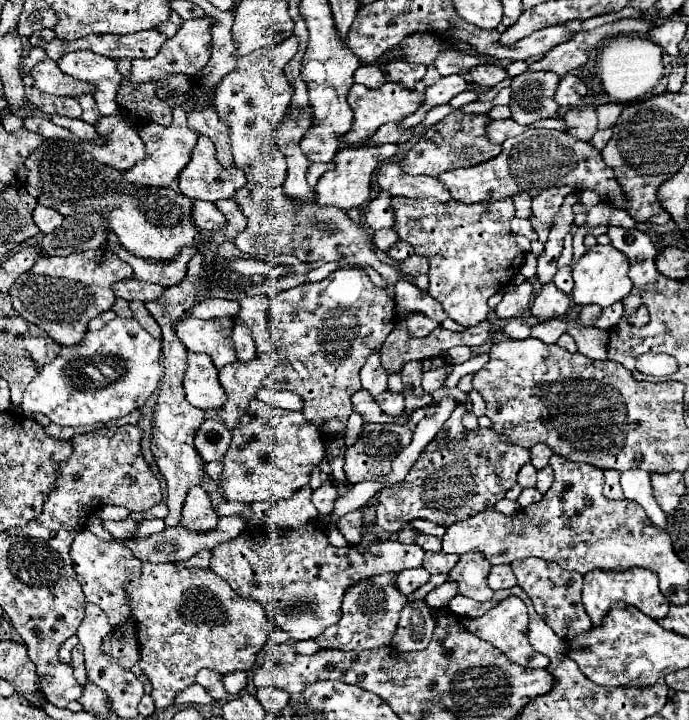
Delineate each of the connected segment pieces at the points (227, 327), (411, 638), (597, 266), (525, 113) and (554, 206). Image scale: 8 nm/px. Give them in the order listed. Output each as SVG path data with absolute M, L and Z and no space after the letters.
M185 317L177 321L175 333L181 343L195 353L207 353L217 369L235 361L235 347L231 341L233 319L197 319Z
M425 601L407 603L401 611L401 621L393 637L393 647L397 651L419 651L425 649L433 637L435 621L429 615Z
M595 245L591 247L573 267L571 275L575 279L573 289L573 303L575 305L599 305L609 307L617 301L623 301L631 293L631 279L627 275L629 263L621 251L617 251L613 245Z
M525 71L525 83L523 83L523 93L521 85L515 83L515 93L511 97L511 111L513 119L519 125L531 125L537 119L547 119L547 117L557 117L559 105L553 101L553 93L559 85L559 75L551 71L539 71L539 73L529 73Z
M553 187L553 189L547 189L543 193L539 193L537 197L533 197L533 213L539 221L547 221L551 223L553 217L559 213L559 207L563 203L563 199L573 193L571 187Z

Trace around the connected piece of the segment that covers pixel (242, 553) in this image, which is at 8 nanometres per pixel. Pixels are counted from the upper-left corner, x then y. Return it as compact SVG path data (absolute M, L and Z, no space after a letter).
M315 519L313 523L307 523L303 527L295 527L291 531L275 531L275 527L259 525L259 527L249 527L235 539L215 547L211 551L211 563L209 569L221 575L235 593L239 593L243 599L253 599L259 601L267 617L283 629L293 641L303 641L303 639L315 639L319 637L329 625L339 621L341 615L341 601L343 595L347 593L347 587L375 577L383 573L399 573L405 569L415 569L421 567L425 551L419 545L405 545L399 541L379 541L367 547L367 551L359 551L357 547L333 547L327 539L327 527L323 521Z

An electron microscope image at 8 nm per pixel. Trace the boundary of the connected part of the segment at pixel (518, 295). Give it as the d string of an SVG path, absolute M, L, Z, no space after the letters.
M529 281L515 287L515 291L509 291L503 295L503 301L497 305L497 315L501 319L513 319L517 315L523 315L531 307L533 297L533 285Z

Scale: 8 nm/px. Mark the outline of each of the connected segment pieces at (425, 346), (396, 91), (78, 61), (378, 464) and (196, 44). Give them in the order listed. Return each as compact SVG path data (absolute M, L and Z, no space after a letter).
M403 321L397 323L397 327L391 331L391 335L385 339L385 345L381 349L381 359L383 359L383 367L387 371L387 375L393 375L393 373L399 373L403 369L405 363L409 361L423 361L423 359L429 359L429 357L437 357L441 355L443 351L455 347L455 345L469 345L469 347L477 347L479 341L485 343L491 335L491 323L489 321L481 321L479 325L463 331L463 333L453 333L453 331L447 331L443 327L437 327L435 331L431 331L431 335L423 337L423 339L411 339L411 335L407 335L407 327Z
M385 83L379 89L367 89L365 85L353 85L351 91L349 91L347 103L351 105L351 109L355 113L355 119L353 119L351 131L345 137L341 137L341 143L345 143L345 145L357 145L357 143L367 141L369 137L375 135L375 131L381 125L385 125L389 121L401 121L401 119L413 115L423 101L425 101L423 93L409 91L403 85L399 85L399 83Z
M75 51L67 53L57 61L57 67L79 79L79 81L93 81L97 91L95 91L95 101L101 111L101 115L117 115L119 107L115 103L115 93L119 89L121 77L117 71L117 61L109 57L95 55L91 51Z
M365 425L359 441L345 451L345 475L351 485L391 473L391 461L411 443L413 429L403 425Z
M211 17L185 21L179 27L177 35L167 39L155 57L151 57L151 59L133 59L131 61L133 63L133 67L131 67L131 83L137 85L137 83L153 81L153 79L159 81L159 79L163 79L169 73L195 75L209 61L209 55L211 55L211 27L213 27L213 19Z

